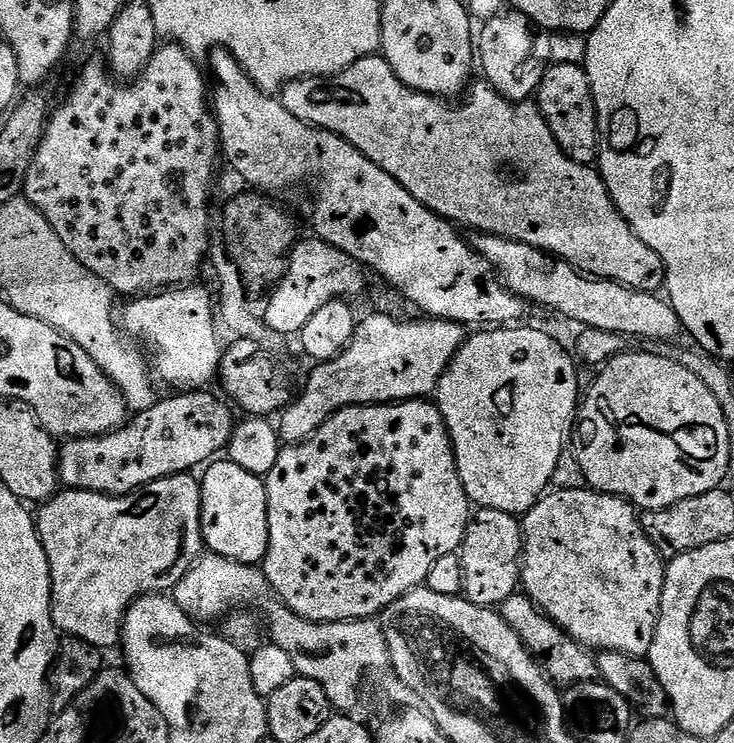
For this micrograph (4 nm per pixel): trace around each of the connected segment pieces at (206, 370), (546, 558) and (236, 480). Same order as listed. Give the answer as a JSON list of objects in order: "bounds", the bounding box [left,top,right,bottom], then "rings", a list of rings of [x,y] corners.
[{"bounds":[118,282,222,390],"rings":[[[193,282],[187,286],[137,296],[129,299],[125,303],[128,305],[118,312],[123,331],[133,341],[139,341],[143,351],[150,357],[151,371],[159,379],[161,376],[166,383],[173,384],[176,390],[211,385],[208,383],[217,379],[220,370],[222,345],[216,333],[218,316],[214,311],[214,296],[198,285]]]},{"bounds":[520,486,666,657],"rings":[[[587,486],[564,488],[561,492],[552,490],[541,496],[540,501],[529,512],[523,513],[522,527],[524,530],[524,555],[520,562],[520,583],[524,595],[530,597],[563,632],[570,634],[585,648],[600,652],[621,652],[627,656],[647,657],[650,646],[654,642],[656,623],[660,617],[666,560],[660,549],[656,547],[656,543],[648,537],[646,530],[641,526],[637,509],[622,497],[598,492],[595,488]]]},{"bounds":[200,458,269,565],"rings":[[[227,458],[211,461],[203,472],[200,521],[205,549],[239,564],[261,565],[269,549],[269,510],[264,480]]]}]

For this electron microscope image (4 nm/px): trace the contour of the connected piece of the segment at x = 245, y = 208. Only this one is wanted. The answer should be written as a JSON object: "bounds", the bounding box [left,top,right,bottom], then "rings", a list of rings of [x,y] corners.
{"bounds":[222,191,298,297],"rings":[[[245,191],[245,196],[236,196],[224,208],[224,237],[222,243],[227,248],[234,266],[238,268],[238,274],[242,276],[242,282],[248,288],[249,297],[263,297],[273,286],[280,283],[284,276],[286,257],[298,243],[296,236],[296,224],[276,204],[271,204],[269,197],[257,194],[255,191]]]}

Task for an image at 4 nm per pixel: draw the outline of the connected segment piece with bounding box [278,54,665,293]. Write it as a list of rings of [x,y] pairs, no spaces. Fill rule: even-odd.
[[[373,54],[363,56],[358,62],[354,62],[336,76],[304,76],[301,80],[292,80],[280,89],[278,99],[282,106],[286,106],[286,110],[290,110],[290,114],[294,114],[294,118],[311,124],[314,128],[330,130],[341,136],[346,142],[350,142],[350,146],[357,148],[363,156],[370,158],[370,162],[374,162],[382,170],[386,170],[386,174],[390,174],[390,178],[394,178],[403,188],[410,190],[410,194],[414,198],[418,198],[418,202],[422,202],[422,206],[426,206],[432,212],[437,212],[446,220],[451,220],[453,224],[457,226],[465,224],[466,227],[472,228],[471,230],[476,232],[489,232],[507,240],[526,242],[530,246],[542,249],[549,256],[556,257],[557,260],[565,260],[568,264],[574,265],[578,271],[596,276],[600,280],[613,280],[639,292],[659,293],[664,288],[665,271],[662,258],[658,258],[658,254],[654,254],[654,250],[650,250],[650,246],[646,246],[646,242],[639,240],[632,227],[624,221],[622,214],[614,206],[599,171],[587,164],[574,162],[562,151],[554,134],[550,134],[550,126],[546,126],[546,118],[542,118],[539,104],[531,99],[516,103],[503,97],[487,82],[475,84],[473,83],[463,93],[464,104],[454,104],[458,102],[416,92],[410,86],[404,85],[391,69],[387,60],[380,54]]]

